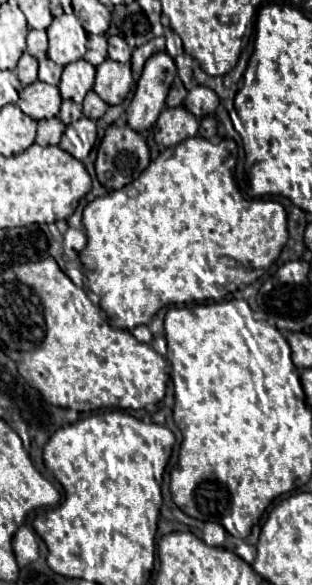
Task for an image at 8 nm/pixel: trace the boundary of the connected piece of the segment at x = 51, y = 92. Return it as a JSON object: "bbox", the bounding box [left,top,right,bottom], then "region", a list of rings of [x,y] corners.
{"bbox":[17,81,61,121],"region":[[[35,81],[21,91],[21,99],[17,107],[35,121],[57,117],[61,107],[61,95],[55,85],[47,85],[43,81]]]}

